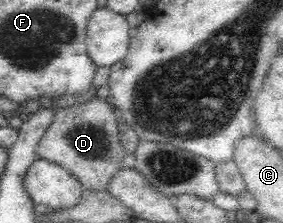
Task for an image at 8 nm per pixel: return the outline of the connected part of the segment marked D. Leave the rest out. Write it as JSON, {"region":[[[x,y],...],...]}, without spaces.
{"region":[[[94,96],[90,102],[55,109],[50,126],[44,131],[35,148],[37,158],[53,162],[76,177],[83,188],[106,189],[107,180],[127,154],[121,145],[117,129],[117,112],[106,99]]]}

